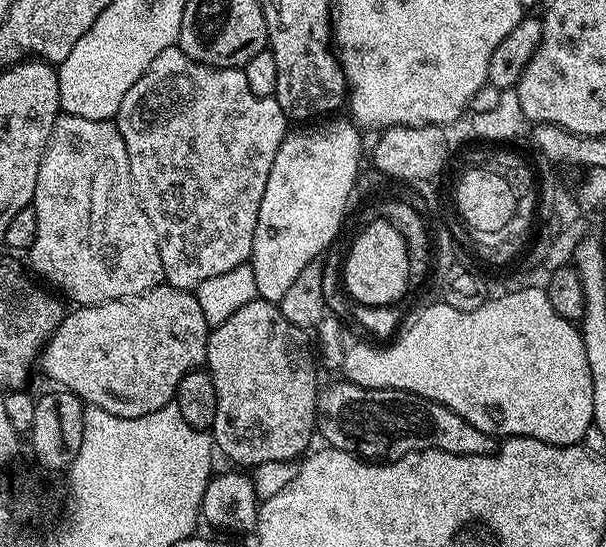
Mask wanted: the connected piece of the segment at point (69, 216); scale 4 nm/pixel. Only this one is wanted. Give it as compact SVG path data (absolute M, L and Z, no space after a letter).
M65 114L57 116L40 158L32 206L36 210L36 238L28 250L29 267L35 273L38 271L47 285L55 284L50 286L67 301L75 300L73 303L78 306L107 304L109 300L140 296L163 283L156 230L152 230L152 222L148 222L148 214L144 214L134 194L128 150L124 150L124 138L120 138L117 123Z

